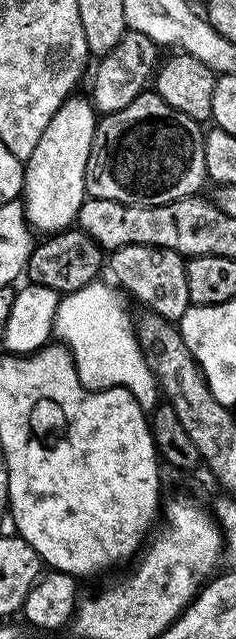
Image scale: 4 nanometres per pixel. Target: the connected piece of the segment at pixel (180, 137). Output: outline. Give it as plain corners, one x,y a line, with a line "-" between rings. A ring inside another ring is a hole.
144,91
127,107
98,118
95,138
91,144
85,187
87,197
113,199
130,205
164,205
182,197
193,197
208,180
205,167
205,129
189,115
175,110
155,91

